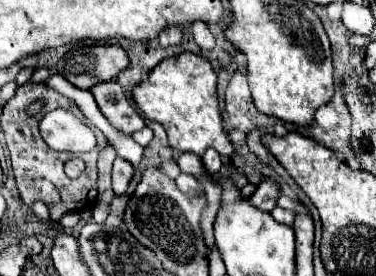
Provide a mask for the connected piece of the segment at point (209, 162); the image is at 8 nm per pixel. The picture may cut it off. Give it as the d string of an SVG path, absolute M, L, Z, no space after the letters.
M206 151L206 153L202 155L202 163L204 163L204 167L206 167L206 173L208 173L208 175L218 173L218 171L220 171L220 167L222 167L220 155L218 155L216 151Z

